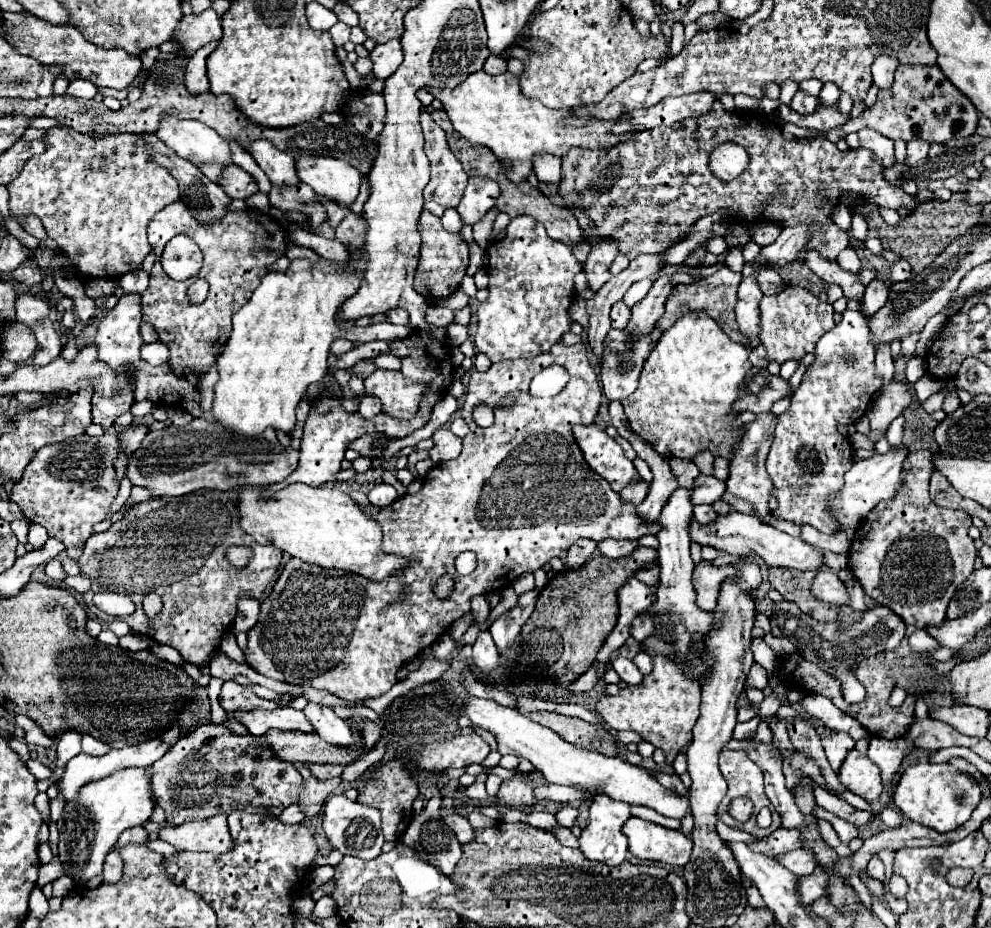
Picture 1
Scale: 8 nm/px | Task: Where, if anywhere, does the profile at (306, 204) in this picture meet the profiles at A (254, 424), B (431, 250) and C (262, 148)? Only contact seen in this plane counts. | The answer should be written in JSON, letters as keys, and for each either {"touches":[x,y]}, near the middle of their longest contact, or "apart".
{"A":{"touches":[322,207]},"B":"apart","C":{"touches":[285,184]}}

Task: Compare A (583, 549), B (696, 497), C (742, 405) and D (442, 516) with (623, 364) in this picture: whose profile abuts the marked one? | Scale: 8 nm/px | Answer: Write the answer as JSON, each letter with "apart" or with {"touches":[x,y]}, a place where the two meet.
{"A":"apart","B":"apart","C":"apart","D":{"touches":[599,382]}}

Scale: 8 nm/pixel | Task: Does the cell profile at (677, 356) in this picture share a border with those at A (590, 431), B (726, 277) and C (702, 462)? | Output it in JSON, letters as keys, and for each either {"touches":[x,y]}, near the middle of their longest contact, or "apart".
{"A":"apart","B":{"touches":[713,320]},"C":{"touches":[704,450]}}

